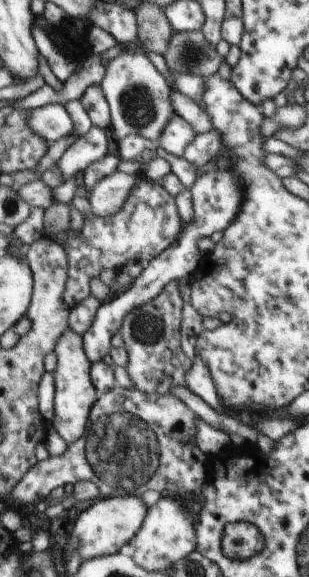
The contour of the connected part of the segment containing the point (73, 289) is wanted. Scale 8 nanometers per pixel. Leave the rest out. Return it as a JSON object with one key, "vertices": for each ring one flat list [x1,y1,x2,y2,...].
{"vertices":[[143,180,136,186,136,190,132,192,134,196,130,196,128,204,124,206,122,212,104,218,92,212,85,218,85,225,81,232,70,230,70,238,64,244,70,256,70,280,68,280,68,290,66,290,66,306,73,309,87,298,93,295,93,284,96,278,102,276,104,270,114,270,120,266,128,265,130,261,142,262,149,264,159,257,160,254,166,252,171,246,176,244,176,240,182,234,184,222,182,222,182,214,178,212,178,200,176,196,172,196,158,180]]}

